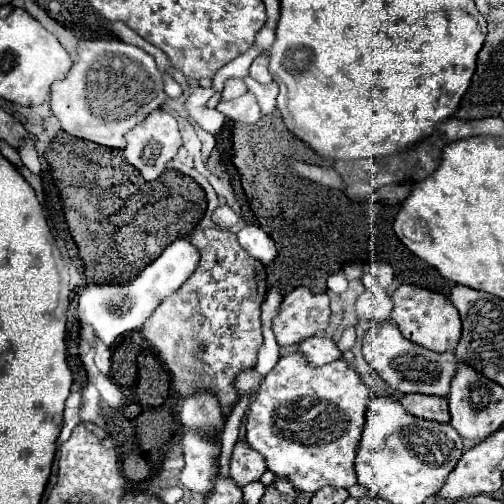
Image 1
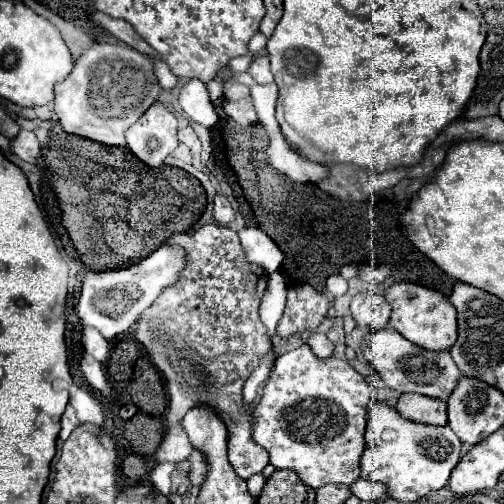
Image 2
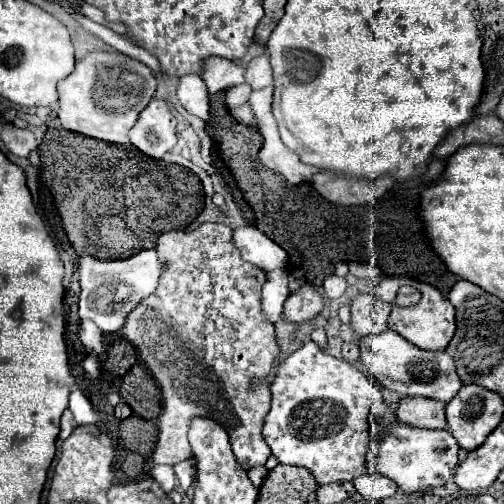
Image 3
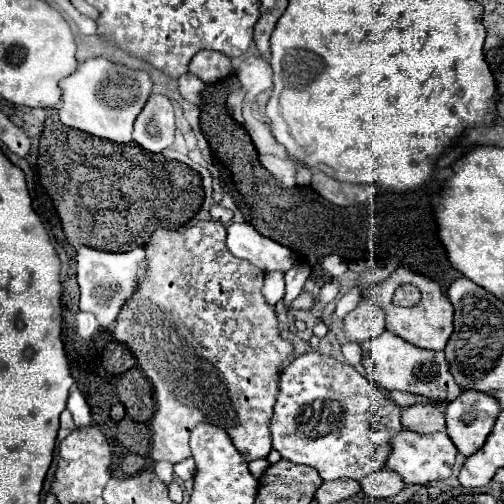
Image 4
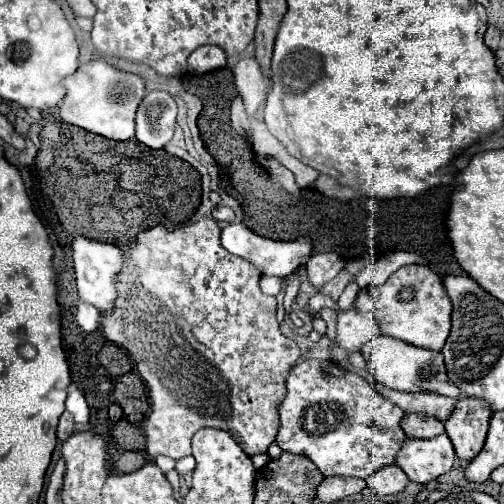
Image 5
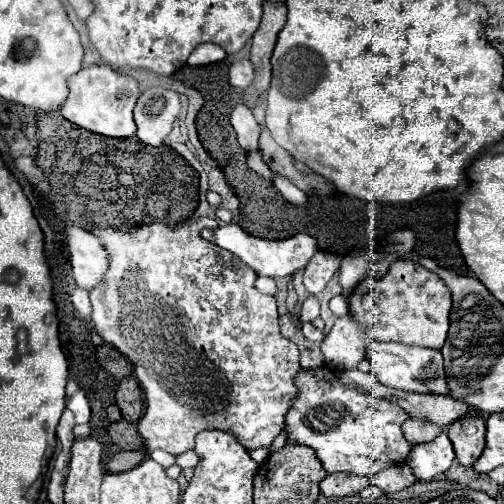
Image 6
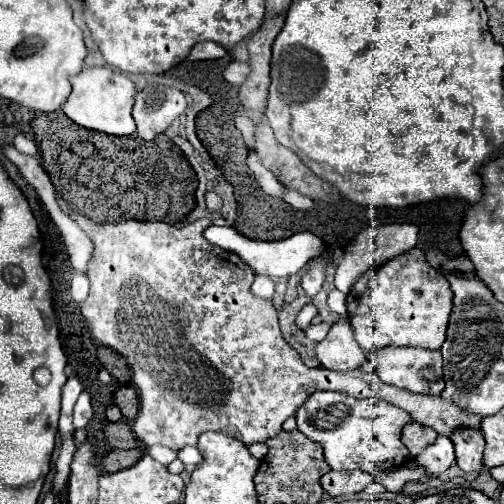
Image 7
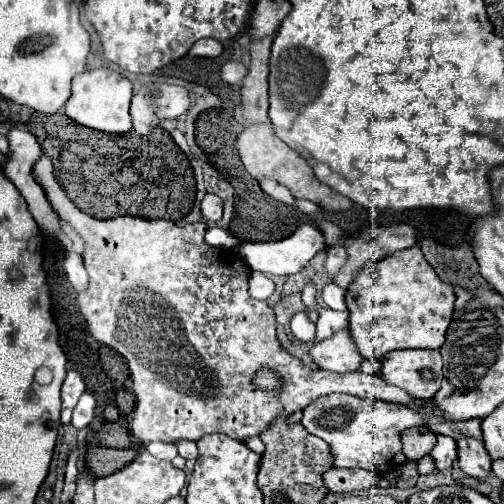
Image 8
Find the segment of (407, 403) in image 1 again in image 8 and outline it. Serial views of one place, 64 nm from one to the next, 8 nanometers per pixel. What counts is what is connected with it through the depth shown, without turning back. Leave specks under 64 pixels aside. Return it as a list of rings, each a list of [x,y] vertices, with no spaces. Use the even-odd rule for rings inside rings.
[[[408,428],[402,432],[402,444],[408,460],[420,460],[436,444],[436,434],[428,428]]]

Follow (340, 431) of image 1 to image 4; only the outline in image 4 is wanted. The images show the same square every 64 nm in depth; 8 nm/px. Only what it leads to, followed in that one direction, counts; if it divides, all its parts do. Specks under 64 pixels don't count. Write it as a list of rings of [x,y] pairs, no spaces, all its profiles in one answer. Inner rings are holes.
[[[313,335],[310,338],[310,350],[296,356],[280,374],[278,398],[270,420],[272,448],[280,452],[280,456],[288,462],[316,468],[322,480],[336,480],[336,478],[362,480],[374,470],[384,466],[384,456],[388,456],[388,440],[396,436],[396,432],[402,432],[400,424],[402,410],[354,366],[338,362],[332,356],[320,354],[319,341],[319,338]]]

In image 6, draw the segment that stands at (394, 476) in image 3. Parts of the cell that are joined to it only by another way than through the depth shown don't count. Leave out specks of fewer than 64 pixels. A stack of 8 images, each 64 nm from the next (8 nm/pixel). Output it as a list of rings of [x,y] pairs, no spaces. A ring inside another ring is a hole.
[[[444,432],[426,444],[416,444],[408,452],[404,464],[408,464],[418,480],[432,480],[434,476],[446,472],[454,462],[452,442]]]

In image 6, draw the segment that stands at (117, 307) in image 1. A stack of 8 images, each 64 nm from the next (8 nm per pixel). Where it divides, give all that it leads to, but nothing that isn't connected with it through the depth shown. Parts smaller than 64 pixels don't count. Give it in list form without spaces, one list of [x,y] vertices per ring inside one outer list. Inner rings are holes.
[[[66,224],[66,236],[72,254],[70,260],[72,260],[74,280],[82,290],[90,292],[104,280],[104,274],[110,264],[110,256],[94,234],[78,226]]]

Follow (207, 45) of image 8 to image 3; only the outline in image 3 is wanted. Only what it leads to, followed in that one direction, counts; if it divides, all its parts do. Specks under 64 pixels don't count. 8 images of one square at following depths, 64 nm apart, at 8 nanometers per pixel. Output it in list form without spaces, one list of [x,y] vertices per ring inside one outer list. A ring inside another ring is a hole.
[[[212,58],[212,60],[206,60],[202,78],[208,86],[208,92],[216,94],[220,90],[226,90],[230,82],[244,84],[244,68],[236,66],[234,62],[228,62],[228,60]]]

